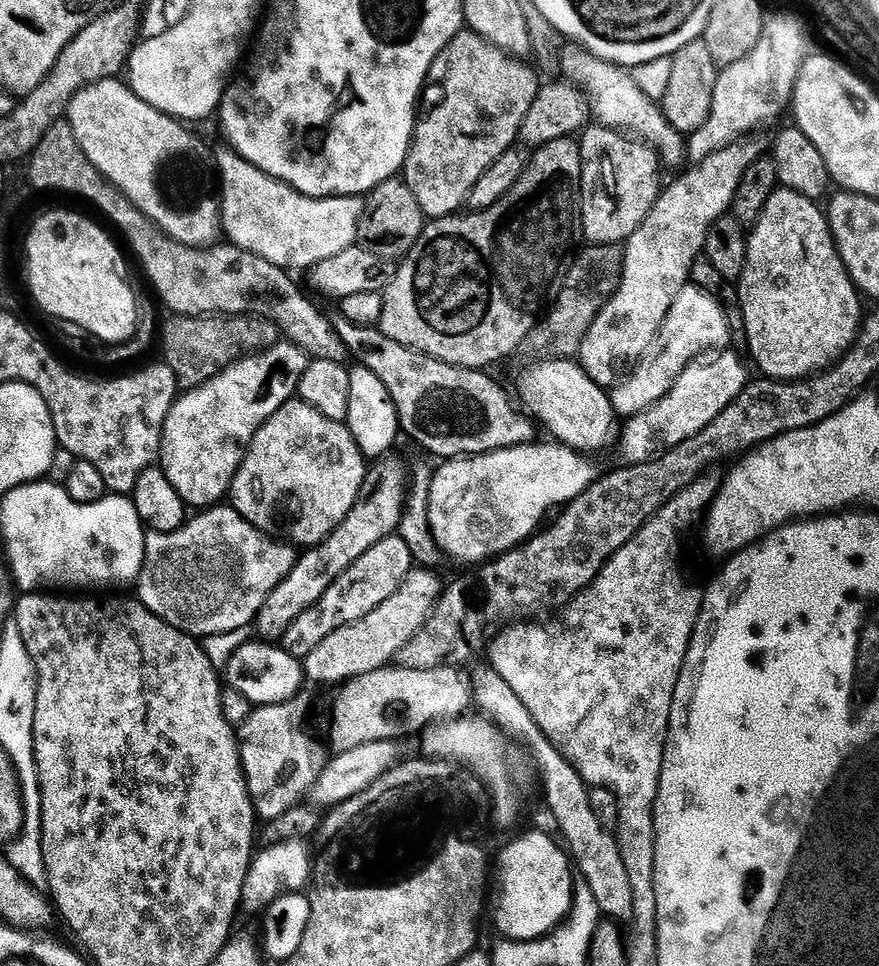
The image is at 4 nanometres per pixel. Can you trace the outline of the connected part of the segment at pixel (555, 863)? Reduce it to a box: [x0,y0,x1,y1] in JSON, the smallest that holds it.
[496,832,574,942]

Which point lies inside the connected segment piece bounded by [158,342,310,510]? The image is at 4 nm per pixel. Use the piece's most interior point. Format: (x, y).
(208, 432)

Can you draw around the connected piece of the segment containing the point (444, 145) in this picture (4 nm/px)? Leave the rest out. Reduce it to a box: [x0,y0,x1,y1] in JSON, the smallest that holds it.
[402,30,541,220]

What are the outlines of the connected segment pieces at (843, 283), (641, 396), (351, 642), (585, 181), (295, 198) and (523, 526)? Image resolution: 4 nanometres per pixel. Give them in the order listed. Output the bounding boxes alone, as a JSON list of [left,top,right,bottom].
[[738,186,861,380],[610,286,729,418],[304,567,442,686],[578,126,661,246],[214,146,365,270],[428,442,594,565]]

